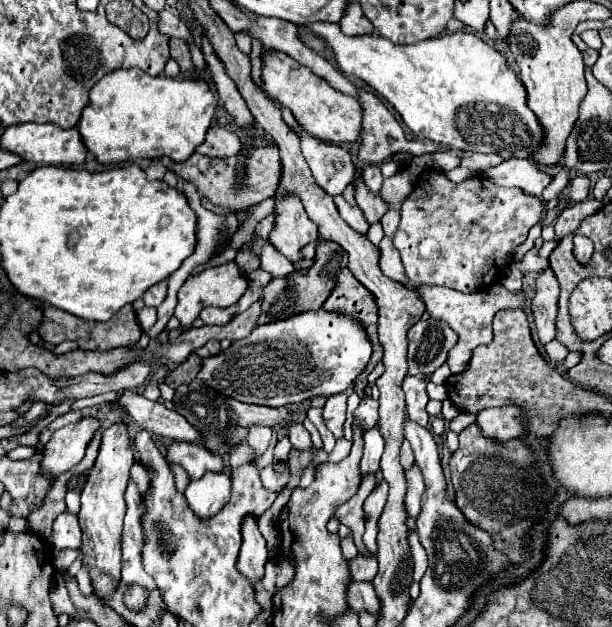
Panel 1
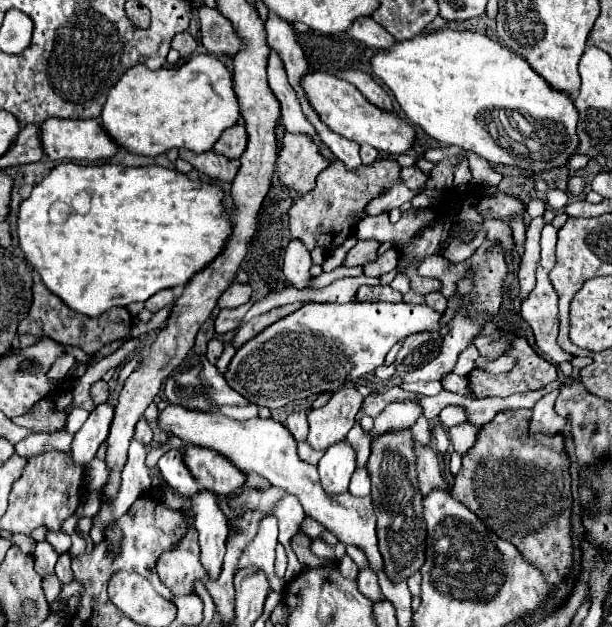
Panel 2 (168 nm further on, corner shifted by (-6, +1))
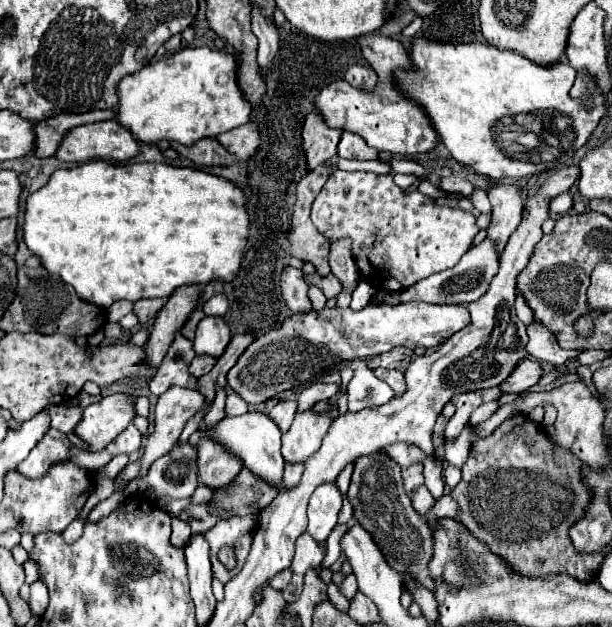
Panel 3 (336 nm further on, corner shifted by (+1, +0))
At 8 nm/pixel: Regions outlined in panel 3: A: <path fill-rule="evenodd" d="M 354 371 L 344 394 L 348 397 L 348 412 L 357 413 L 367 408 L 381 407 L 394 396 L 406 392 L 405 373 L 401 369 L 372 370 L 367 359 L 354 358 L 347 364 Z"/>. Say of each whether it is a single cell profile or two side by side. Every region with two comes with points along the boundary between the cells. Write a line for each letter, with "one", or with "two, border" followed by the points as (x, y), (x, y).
A: two, border (374, 371), (385, 383), (395, 395)

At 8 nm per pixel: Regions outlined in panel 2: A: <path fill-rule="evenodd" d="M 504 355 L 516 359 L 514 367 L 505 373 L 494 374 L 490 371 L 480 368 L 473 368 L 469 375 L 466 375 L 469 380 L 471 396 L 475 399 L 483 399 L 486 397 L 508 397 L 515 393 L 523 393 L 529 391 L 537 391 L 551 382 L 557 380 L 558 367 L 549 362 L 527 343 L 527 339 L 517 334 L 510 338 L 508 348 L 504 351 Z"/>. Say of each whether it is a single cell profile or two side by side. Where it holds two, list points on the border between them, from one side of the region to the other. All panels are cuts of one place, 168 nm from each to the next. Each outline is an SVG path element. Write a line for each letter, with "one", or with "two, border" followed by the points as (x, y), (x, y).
A: one

